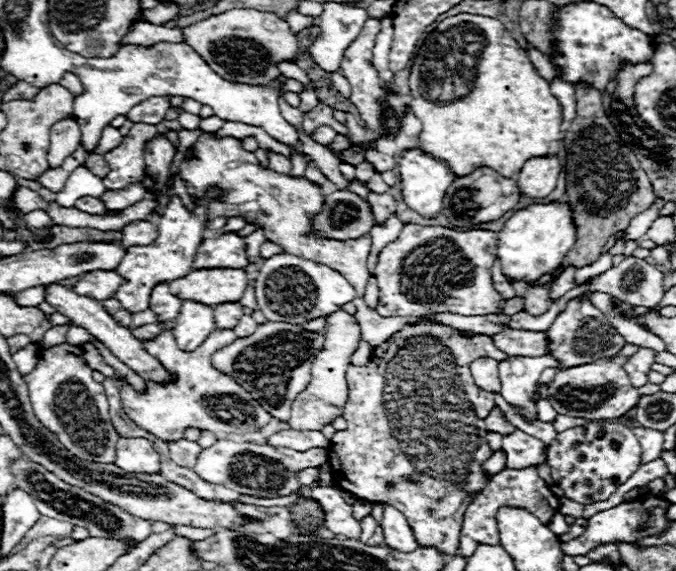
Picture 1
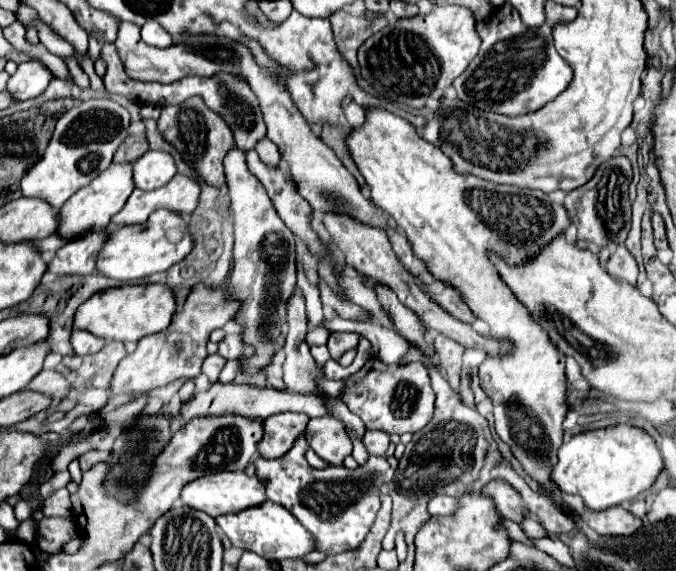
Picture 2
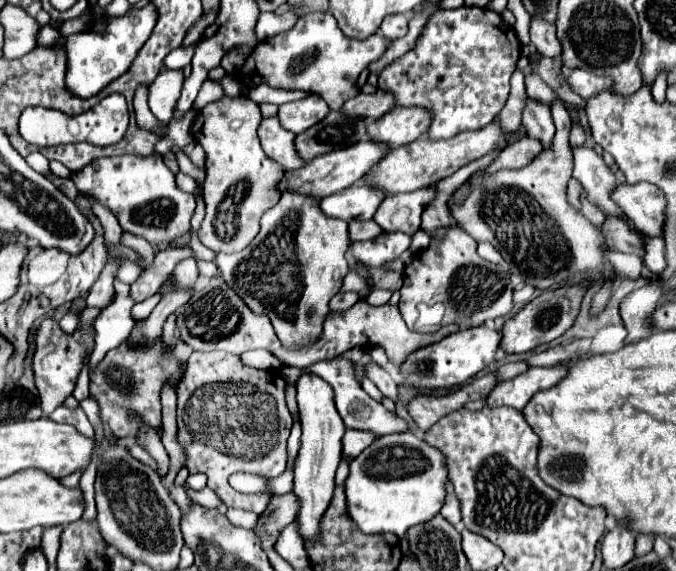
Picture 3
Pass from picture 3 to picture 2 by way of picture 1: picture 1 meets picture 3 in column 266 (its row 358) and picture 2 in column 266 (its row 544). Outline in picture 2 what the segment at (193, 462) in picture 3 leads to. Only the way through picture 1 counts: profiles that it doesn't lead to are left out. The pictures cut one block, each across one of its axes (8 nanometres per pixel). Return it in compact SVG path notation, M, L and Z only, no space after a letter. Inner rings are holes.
M280 412L264 420L264 438L258 446L262 458L282 458L306 432L308 416L300 412Z

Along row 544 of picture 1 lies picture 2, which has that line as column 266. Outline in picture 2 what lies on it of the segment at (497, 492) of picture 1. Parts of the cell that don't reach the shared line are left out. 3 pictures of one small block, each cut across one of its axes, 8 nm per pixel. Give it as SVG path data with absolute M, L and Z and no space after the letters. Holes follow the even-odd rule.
M298 438L294 448L278 458L278 460L256 460L256 476L268 478L266 496L272 502L282 504L288 508L316 538L316 548L326 554L340 554L358 548L370 532L370 526L376 520L380 510L380 494L378 498L372 492L380 492L386 484L384 474L390 464L382 464L380 456L370 456L366 464L358 466L356 470L348 470L346 466L328 466L324 470L312 468L304 452L308 448L306 438ZM360 498L360 500L348 500ZM368 500L368 502L366 502Z

